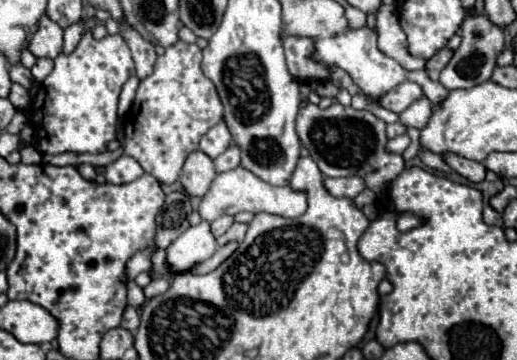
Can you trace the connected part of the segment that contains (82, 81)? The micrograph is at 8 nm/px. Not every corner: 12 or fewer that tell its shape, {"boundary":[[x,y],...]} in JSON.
{"boundary":[[85,30],[27,110],[47,154],[101,154],[135,74],[119,34]]}

